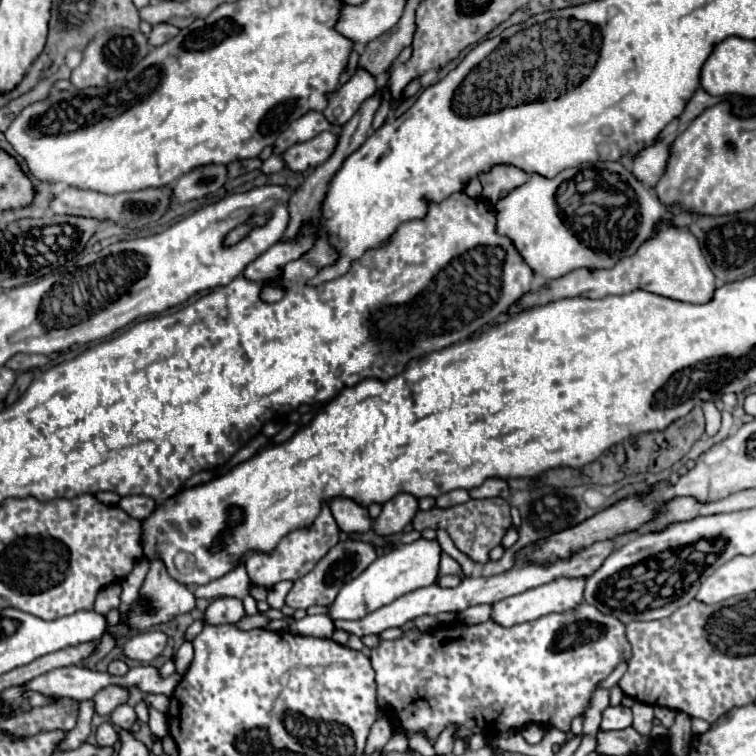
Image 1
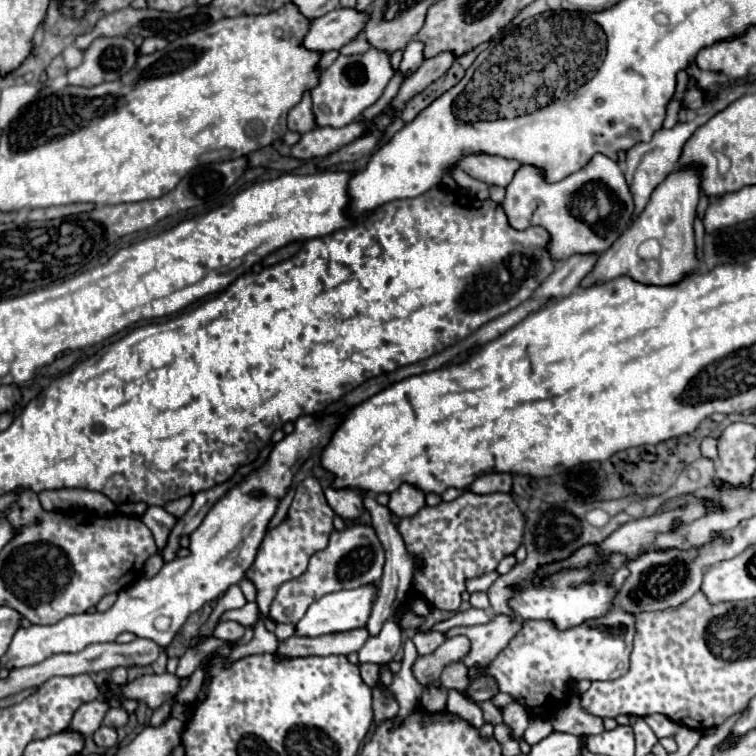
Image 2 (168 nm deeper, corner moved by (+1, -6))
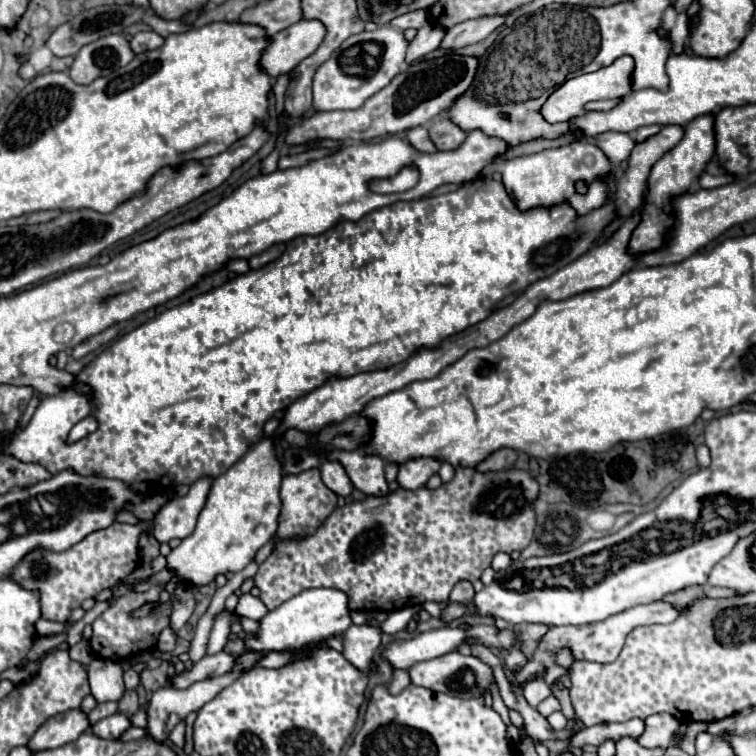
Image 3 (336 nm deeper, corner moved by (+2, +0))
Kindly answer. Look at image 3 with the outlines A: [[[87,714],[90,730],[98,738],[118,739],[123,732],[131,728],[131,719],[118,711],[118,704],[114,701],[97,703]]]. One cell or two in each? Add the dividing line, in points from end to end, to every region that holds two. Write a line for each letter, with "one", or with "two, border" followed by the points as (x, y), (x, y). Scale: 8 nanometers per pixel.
A: two, border (118, 712), (112, 713), (91, 724)

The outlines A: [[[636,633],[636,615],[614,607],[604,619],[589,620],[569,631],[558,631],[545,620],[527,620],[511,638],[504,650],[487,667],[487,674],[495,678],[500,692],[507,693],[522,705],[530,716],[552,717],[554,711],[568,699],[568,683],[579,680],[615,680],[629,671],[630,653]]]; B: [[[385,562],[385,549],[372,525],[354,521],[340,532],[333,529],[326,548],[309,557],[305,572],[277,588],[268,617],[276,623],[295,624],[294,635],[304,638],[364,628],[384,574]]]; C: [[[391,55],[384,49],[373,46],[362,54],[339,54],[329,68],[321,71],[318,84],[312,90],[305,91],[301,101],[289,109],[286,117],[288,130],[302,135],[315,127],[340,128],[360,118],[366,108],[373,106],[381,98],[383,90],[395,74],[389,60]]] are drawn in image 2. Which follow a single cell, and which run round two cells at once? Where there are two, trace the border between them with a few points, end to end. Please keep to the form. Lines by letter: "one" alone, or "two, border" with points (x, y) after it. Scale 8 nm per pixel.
A: one
B: two, border (377, 587), (367, 584), (331, 591), (315, 599), (305, 609), (304, 614), (294, 623)
C: two, border (310, 91), (313, 122), (316, 126)

